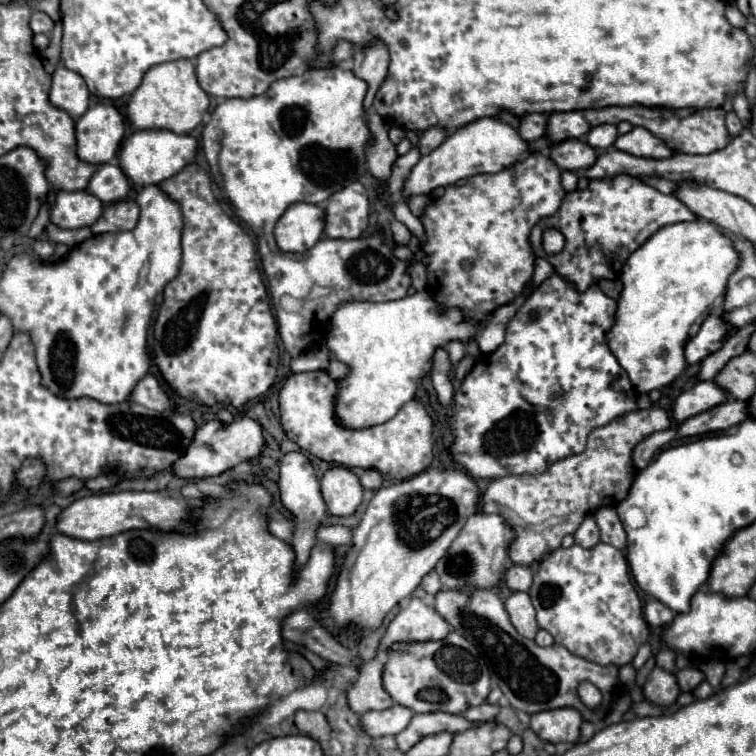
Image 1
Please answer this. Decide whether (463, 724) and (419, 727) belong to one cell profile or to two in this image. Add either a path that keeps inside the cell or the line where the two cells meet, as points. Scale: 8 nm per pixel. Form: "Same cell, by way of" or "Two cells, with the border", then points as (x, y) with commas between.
Same cell, by way of (441, 717)

